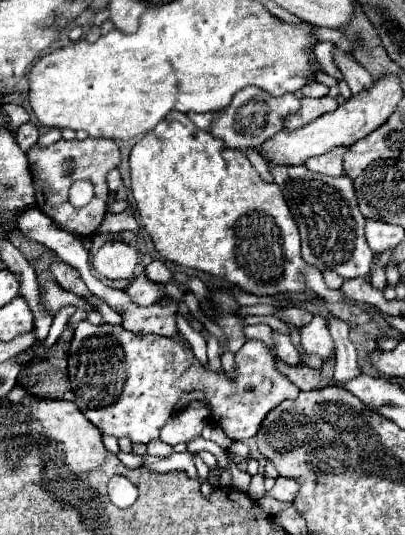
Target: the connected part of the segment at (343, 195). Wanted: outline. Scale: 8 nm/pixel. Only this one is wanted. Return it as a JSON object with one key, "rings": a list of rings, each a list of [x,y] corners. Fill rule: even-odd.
{"rings":[[[265,160],[265,164],[273,176],[273,182],[281,186],[289,210],[297,222],[301,234],[301,258],[319,272],[335,272],[341,278],[367,276],[373,250],[365,242],[365,218],[355,200],[353,180],[347,176],[331,178],[315,174],[305,166],[279,166],[269,160]]]}

